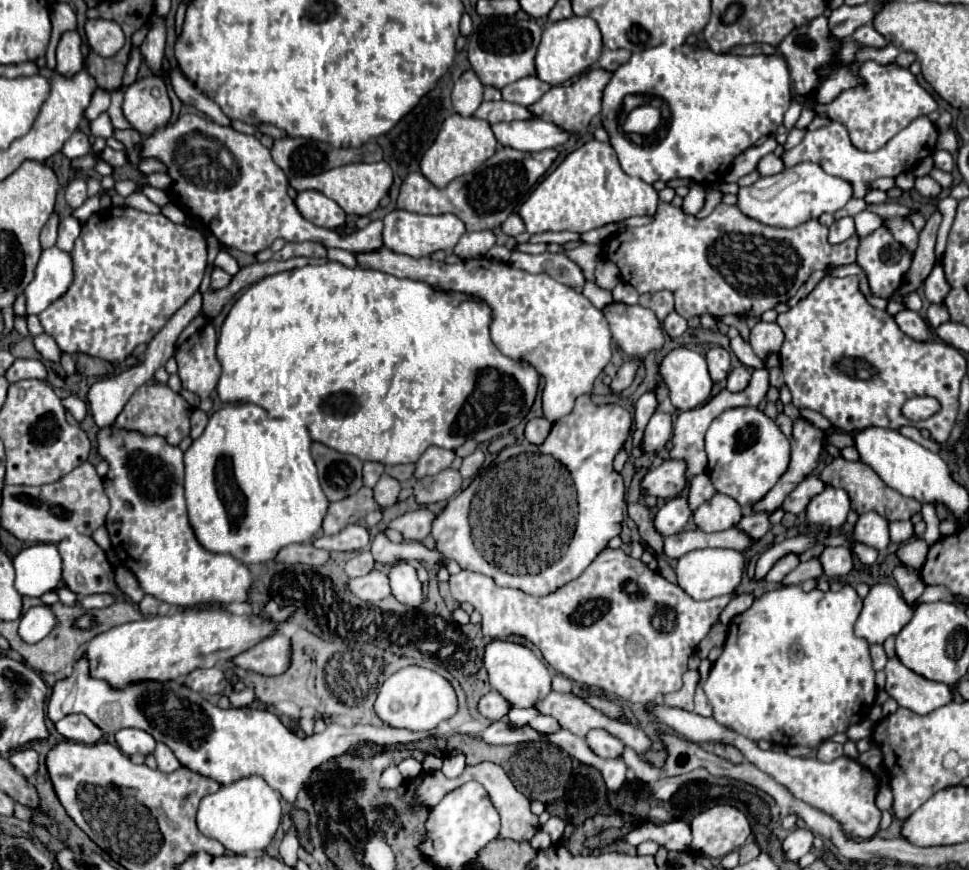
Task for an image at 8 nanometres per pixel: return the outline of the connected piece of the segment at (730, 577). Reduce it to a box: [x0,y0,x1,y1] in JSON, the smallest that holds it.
[677,549,743,599]

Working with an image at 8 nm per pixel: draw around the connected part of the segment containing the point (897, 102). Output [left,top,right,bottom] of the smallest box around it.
[817,61,937,151]

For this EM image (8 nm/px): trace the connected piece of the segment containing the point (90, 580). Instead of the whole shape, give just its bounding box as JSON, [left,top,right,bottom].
[59,535,123,597]

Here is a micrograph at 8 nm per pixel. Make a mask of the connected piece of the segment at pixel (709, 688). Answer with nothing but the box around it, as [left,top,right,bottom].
[703,585,877,749]

